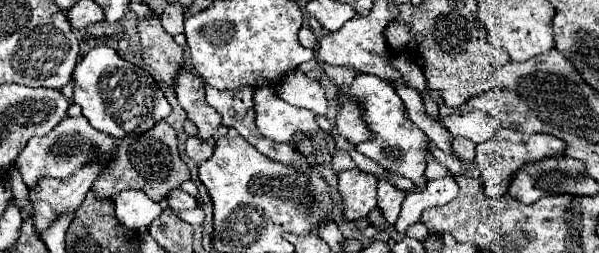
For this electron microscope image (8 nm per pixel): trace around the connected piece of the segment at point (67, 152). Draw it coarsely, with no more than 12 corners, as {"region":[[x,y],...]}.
{"region":[[84,116],[32,138],[16,164],[28,190],[66,180],[94,156],[114,162],[114,138]]}

